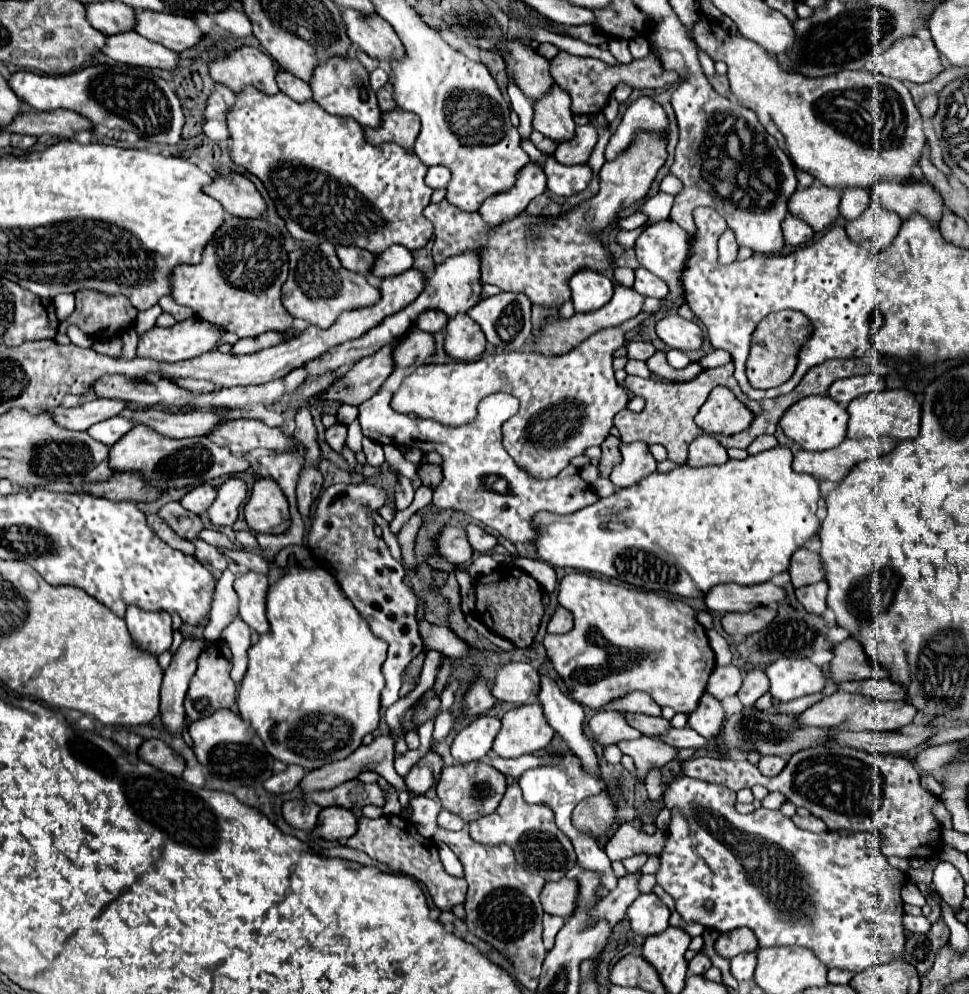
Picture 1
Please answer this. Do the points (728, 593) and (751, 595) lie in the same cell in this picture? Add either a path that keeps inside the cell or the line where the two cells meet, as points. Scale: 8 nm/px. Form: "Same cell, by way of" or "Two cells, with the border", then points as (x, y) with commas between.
Same cell, by way of (740, 595)

